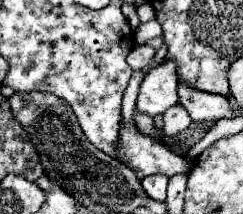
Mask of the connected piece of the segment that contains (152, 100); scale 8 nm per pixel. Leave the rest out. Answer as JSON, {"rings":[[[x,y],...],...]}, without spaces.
{"rings":[[[166,60],[158,66],[154,66],[142,86],[140,86],[140,94],[138,94],[138,110],[146,112],[150,116],[156,114],[164,114],[170,106],[174,106],[178,102],[176,96],[176,86],[178,86],[178,78],[176,78],[176,62]]]}

